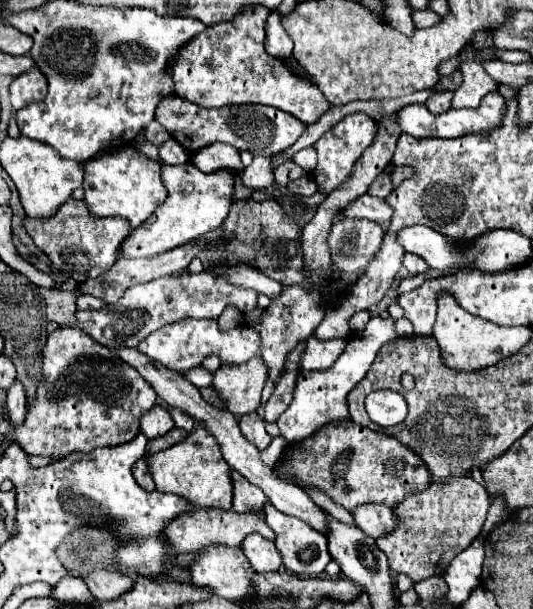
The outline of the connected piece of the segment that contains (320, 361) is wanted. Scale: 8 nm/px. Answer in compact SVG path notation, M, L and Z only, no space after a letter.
M314 336L308 338L308 348L302 354L300 366L302 370L326 370L330 368L336 358L344 352L346 348L346 340L328 340L328 342L320 342Z

